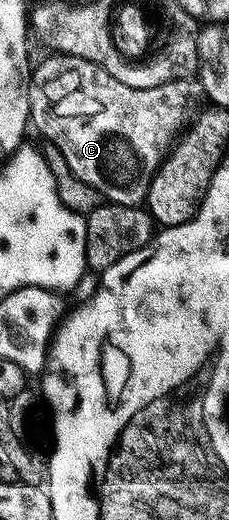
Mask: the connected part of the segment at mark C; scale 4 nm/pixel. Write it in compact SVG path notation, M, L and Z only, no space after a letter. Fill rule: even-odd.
M65 55L46 56L50 57L33 66L26 87L33 128L38 128L46 136L45 140L58 148L60 155L64 155L70 170L84 179L84 183L96 187L107 202L141 206L146 200L151 177L171 146L172 138L187 120L190 100L200 89L197 80L169 81L160 87L147 89L124 87L122 80L110 69L102 69L90 61Z

